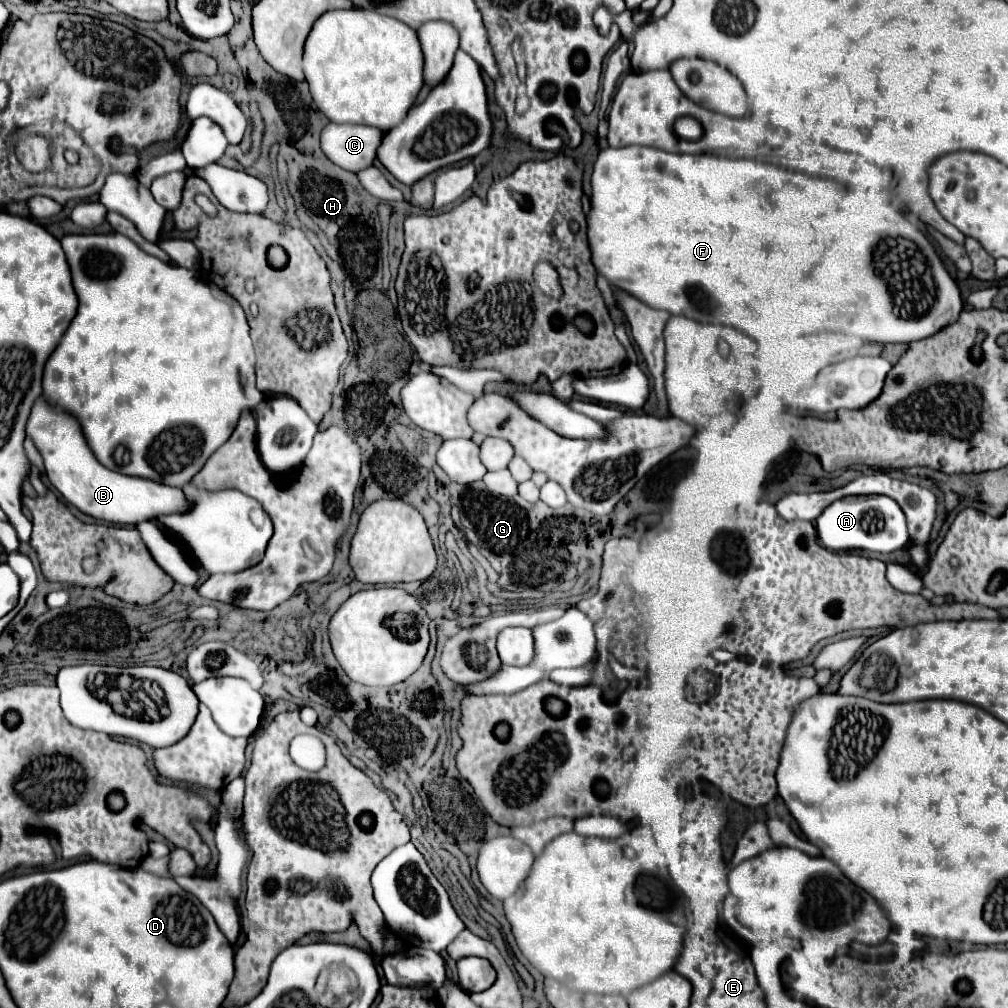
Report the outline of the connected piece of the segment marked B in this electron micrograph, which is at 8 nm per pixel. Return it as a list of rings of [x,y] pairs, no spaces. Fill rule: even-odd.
[[[41,395],[31,409],[31,415],[27,419],[25,435],[33,439],[35,447],[43,455],[47,479],[51,485],[79,511],[103,519],[109,523],[119,525],[137,525],[141,521],[157,519],[165,513],[175,511],[187,511],[187,499],[181,489],[167,487],[155,481],[147,481],[141,477],[129,477],[121,475],[117,471],[111,471],[103,467],[97,457],[93,455],[91,447],[85,441],[85,435],[81,431],[81,423],[71,415],[47,401],[45,395]]]

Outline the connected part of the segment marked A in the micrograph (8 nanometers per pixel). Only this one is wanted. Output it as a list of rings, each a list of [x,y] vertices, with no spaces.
[[[859,495],[843,497],[829,505],[821,517],[815,521],[819,541],[831,551],[849,551],[849,549],[867,549],[877,553],[891,553],[909,541],[907,523],[901,507],[883,495]]]

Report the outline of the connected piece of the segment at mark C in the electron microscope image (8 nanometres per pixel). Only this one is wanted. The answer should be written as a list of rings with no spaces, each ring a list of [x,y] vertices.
[[[329,123],[321,133],[321,149],[333,163],[357,173],[373,165],[381,139],[383,131],[369,125]]]

